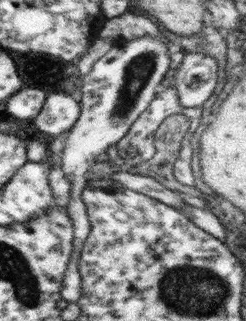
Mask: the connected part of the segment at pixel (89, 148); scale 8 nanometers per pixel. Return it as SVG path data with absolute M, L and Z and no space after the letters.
M139 37L128 40L125 45L110 49L103 58L99 58L89 74L83 76L82 96L79 102L80 115L61 152L61 169L68 179L73 179L70 186L70 202L67 206L68 216L73 223L73 252L71 260L63 278L61 298L68 303L75 302L83 294L79 263L82 248L91 230L91 221L86 214L81 193L88 181L85 173L92 170L91 166L97 162L96 157L106 152L112 144L117 144L127 134L130 126L147 110L151 100L159 89L165 74L171 66L171 52L167 44L157 37Z

